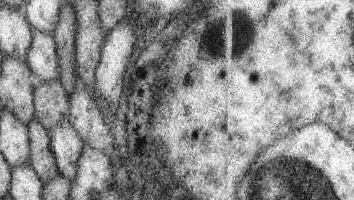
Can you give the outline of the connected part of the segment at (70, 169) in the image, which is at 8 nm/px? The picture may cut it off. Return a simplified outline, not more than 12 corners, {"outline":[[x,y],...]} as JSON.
{"outline":[[68,120],[48,133],[58,174],[76,177],[84,143]]}

